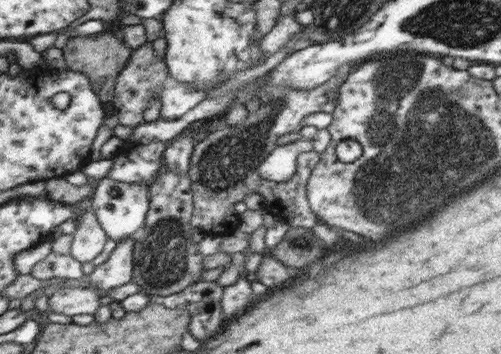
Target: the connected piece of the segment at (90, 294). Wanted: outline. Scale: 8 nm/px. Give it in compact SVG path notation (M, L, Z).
M64 287L48 297L49 311L65 315L95 315L101 307L99 291L86 288Z

